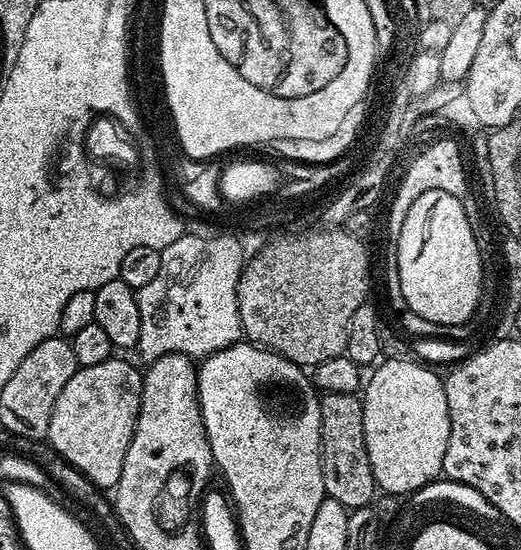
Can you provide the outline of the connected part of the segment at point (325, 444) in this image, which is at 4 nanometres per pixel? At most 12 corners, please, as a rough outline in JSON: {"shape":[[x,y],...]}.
{"shape":[[323,393],[324,495],[346,509],[378,496],[364,402]]}

